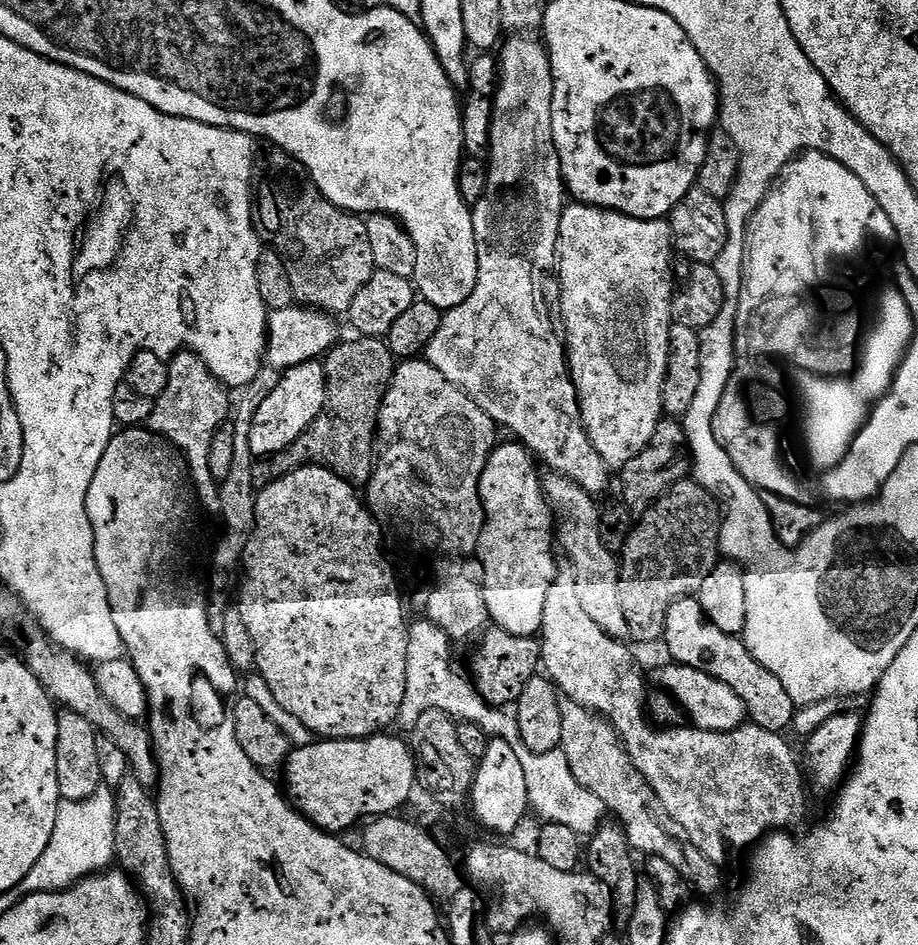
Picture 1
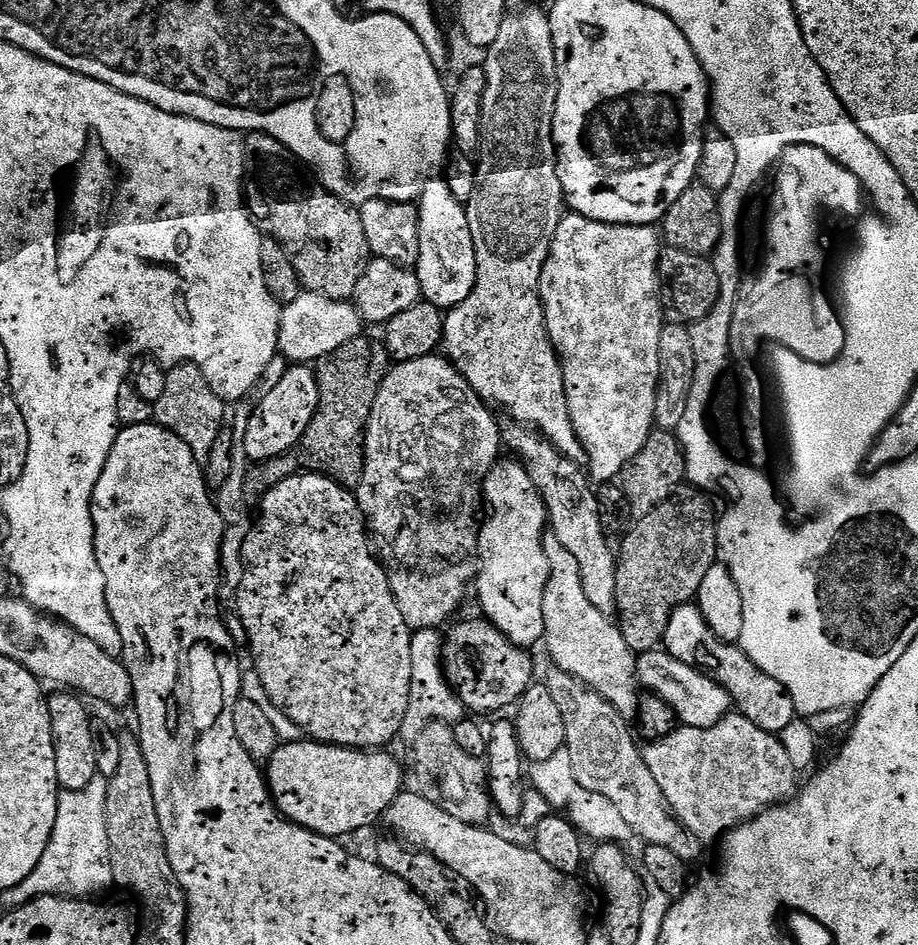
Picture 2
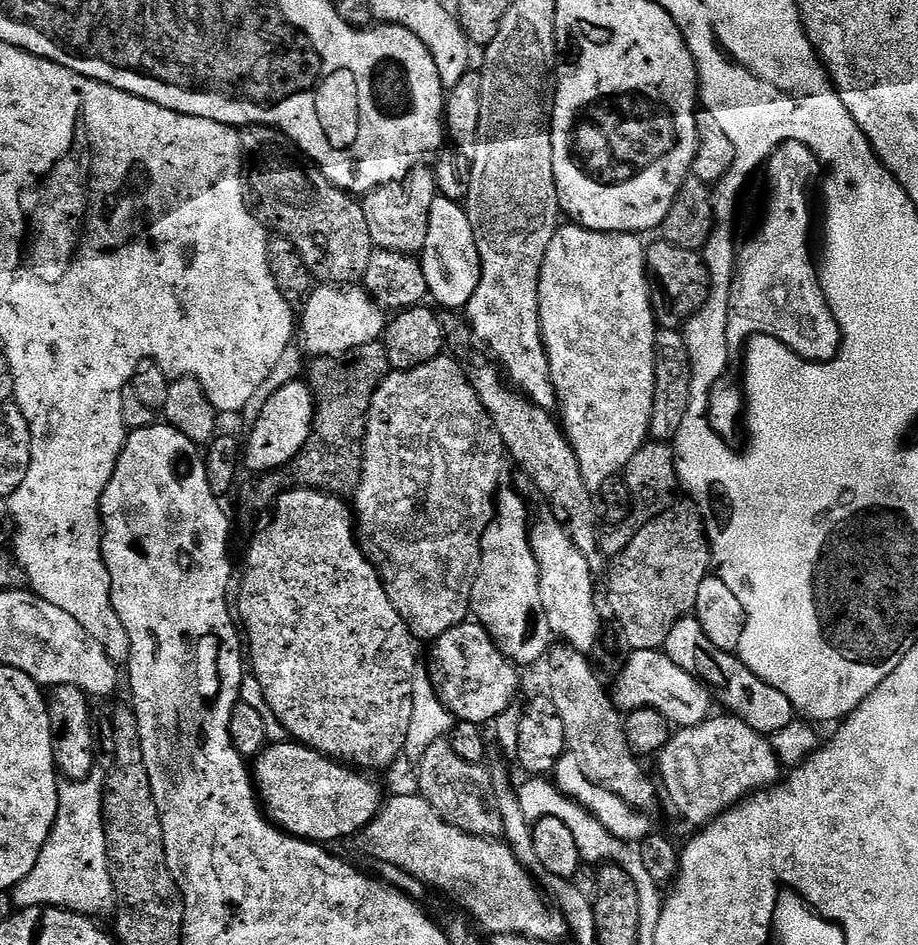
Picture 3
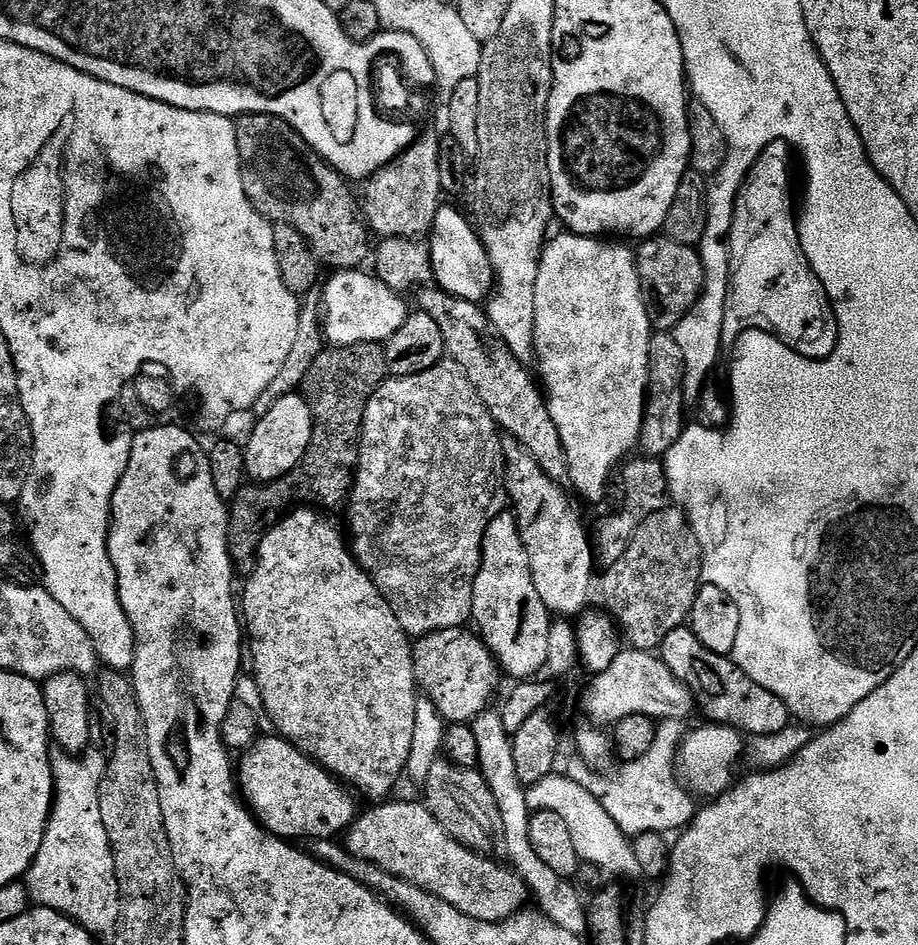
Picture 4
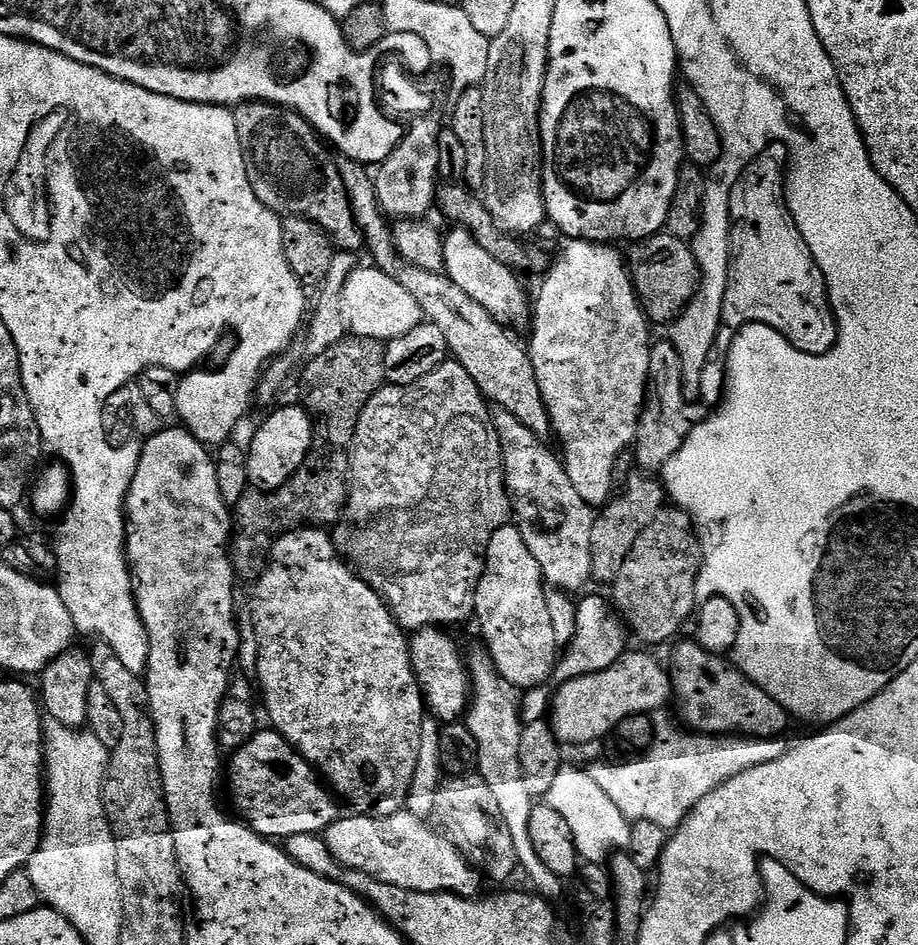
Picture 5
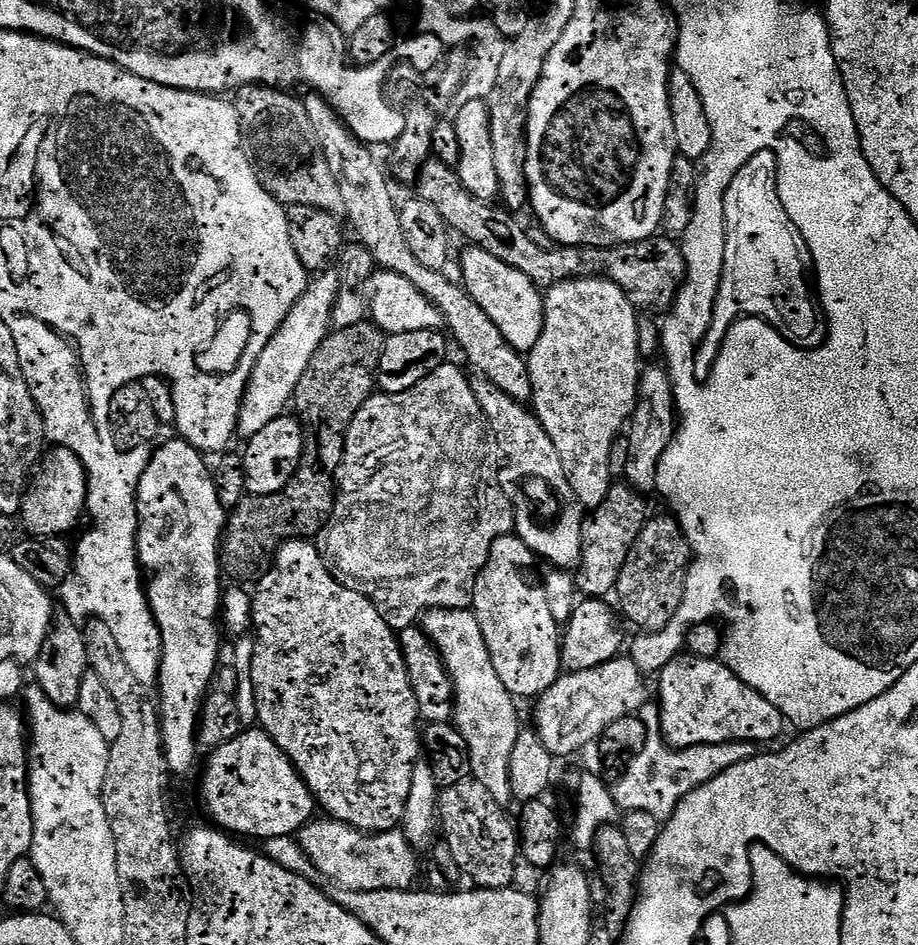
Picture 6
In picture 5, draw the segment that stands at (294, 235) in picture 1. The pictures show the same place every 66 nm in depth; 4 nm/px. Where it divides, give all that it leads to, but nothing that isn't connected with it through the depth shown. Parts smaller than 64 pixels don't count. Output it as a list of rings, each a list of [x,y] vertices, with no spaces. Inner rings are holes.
[[[248,100],[245,104],[235,105],[232,117],[234,126],[238,126],[238,142],[242,142],[242,154],[248,167],[250,186],[254,194],[258,194],[258,202],[262,202],[281,217],[301,216],[314,222],[330,237],[339,251],[359,253],[365,247],[364,236],[356,225],[352,203],[342,182],[337,161],[332,161],[333,153],[322,143],[316,129],[291,108],[267,104],[264,100]]]

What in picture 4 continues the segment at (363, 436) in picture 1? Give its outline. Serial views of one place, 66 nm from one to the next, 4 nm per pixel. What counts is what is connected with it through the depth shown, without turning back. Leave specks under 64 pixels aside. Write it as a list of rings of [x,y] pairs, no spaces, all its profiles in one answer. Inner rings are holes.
[[[355,344],[345,348],[332,346],[323,351],[310,366],[302,385],[302,395],[312,411],[312,445],[306,450],[302,462],[290,470],[290,474],[263,485],[259,489],[261,492],[241,490],[230,502],[228,553],[232,556],[233,565],[251,565],[265,532],[297,502],[311,502],[317,509],[332,510],[328,508],[336,508],[340,503],[341,507],[349,499],[354,483],[354,469],[360,463],[360,449],[357,445],[360,443],[360,427],[364,424],[364,408],[385,379],[384,350],[380,344]]]

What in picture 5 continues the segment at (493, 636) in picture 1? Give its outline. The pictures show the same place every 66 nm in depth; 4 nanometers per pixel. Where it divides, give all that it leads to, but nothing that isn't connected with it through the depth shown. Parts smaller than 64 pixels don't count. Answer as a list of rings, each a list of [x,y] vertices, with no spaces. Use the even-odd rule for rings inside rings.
[[[435,625],[415,629],[409,637],[408,653],[427,713],[438,722],[457,723],[470,703],[471,685],[462,652],[460,656],[455,640],[446,632]]]

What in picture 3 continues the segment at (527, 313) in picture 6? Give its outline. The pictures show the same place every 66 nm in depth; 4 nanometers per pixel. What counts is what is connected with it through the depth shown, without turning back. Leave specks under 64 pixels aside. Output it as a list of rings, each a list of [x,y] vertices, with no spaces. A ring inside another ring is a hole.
[[[443,198],[434,202],[430,210],[430,230],[426,234],[422,263],[429,297],[448,308],[444,310],[467,309],[480,281],[480,255],[468,213],[459,203]]]

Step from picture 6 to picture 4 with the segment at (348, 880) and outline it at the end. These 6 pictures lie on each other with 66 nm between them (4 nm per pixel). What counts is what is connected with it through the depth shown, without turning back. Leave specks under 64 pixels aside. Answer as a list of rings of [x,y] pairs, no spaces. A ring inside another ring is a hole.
[[[400,800],[397,804],[393,802],[380,802],[369,812],[361,811],[353,820],[351,828],[346,833],[346,846],[354,858],[362,858],[366,862],[374,862],[382,870],[394,874],[398,878],[406,878],[406,882],[414,882],[422,890],[442,898],[442,902],[450,902],[464,914],[481,920],[482,922],[494,922],[508,920],[514,913],[525,907],[526,889],[522,878],[517,872],[512,871],[507,863],[499,859],[482,856],[472,848],[459,844],[442,825],[430,814],[423,803],[411,804],[408,800]]]

